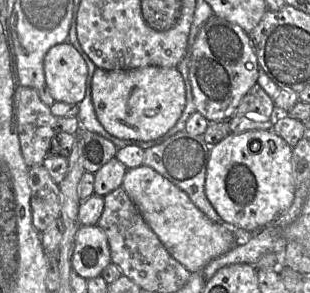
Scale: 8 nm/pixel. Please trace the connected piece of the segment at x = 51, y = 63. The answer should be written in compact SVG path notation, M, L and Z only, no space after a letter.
M69 42L53 46L44 58L46 87L55 102L79 104L86 94L87 65Z

